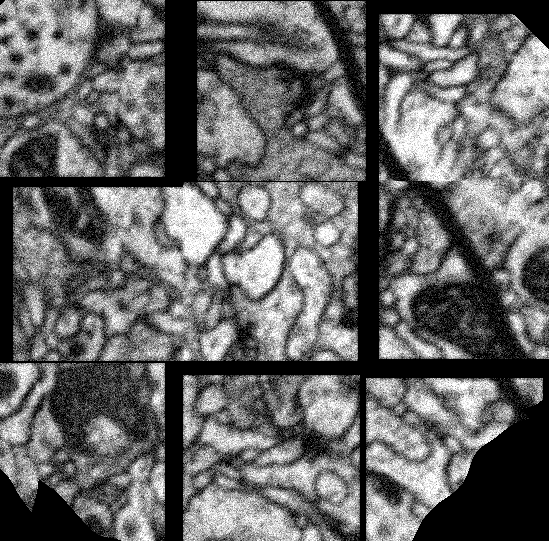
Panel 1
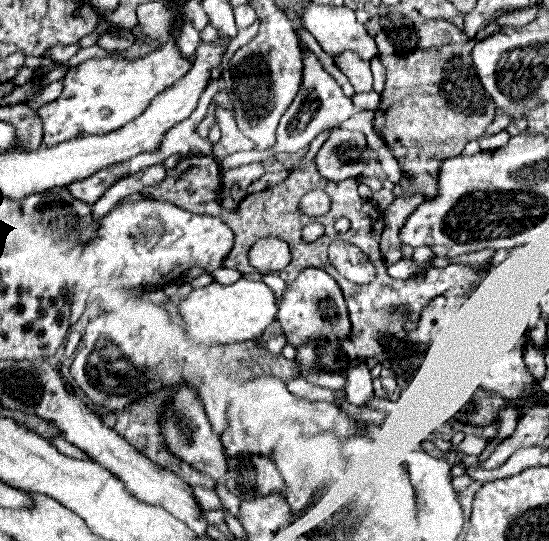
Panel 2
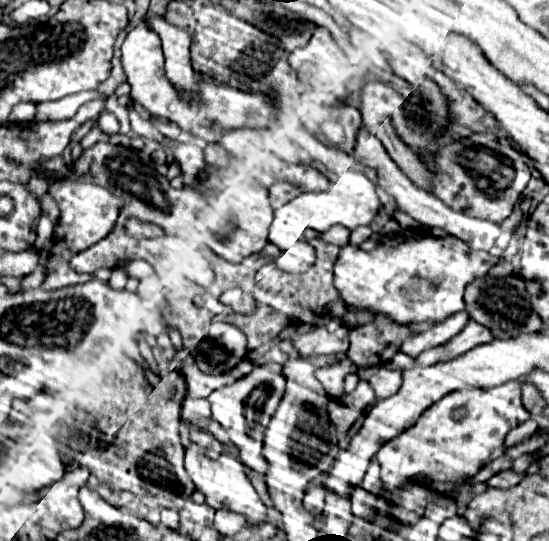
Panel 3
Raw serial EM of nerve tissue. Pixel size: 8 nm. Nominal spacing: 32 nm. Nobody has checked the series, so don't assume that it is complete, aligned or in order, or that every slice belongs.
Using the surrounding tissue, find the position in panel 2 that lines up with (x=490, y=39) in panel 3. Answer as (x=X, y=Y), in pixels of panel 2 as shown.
(x=114, y=500)

